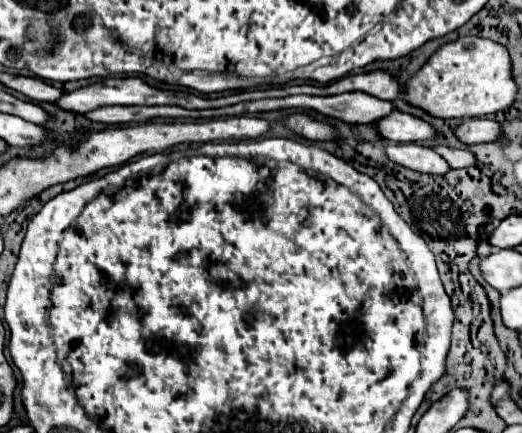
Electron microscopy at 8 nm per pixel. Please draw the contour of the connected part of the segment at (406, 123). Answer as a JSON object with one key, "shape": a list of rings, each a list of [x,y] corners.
{"shape":[[[396,108],[388,116],[376,120],[376,128],[382,138],[394,140],[394,142],[420,142],[420,140],[436,138],[440,134],[426,120],[400,112]]]}

